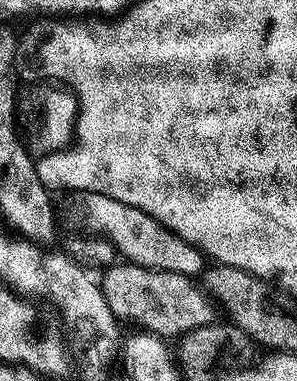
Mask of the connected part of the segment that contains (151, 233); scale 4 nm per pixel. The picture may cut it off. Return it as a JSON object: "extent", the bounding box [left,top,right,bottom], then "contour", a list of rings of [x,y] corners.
{"extent":[58,191,206,277],"contour":[[[74,191],[64,204],[59,204],[58,215],[69,227],[69,232],[77,235],[91,235],[101,239],[107,239],[110,245],[114,245],[117,256],[121,260],[136,263],[139,267],[145,267],[151,271],[169,271],[170,273],[182,273],[189,277],[196,277],[203,272],[206,266],[206,256],[190,241],[182,241],[166,225],[154,221],[142,209],[136,209],[134,205],[122,205],[122,201],[114,201],[114,197],[106,197],[102,193],[90,193],[89,191]]]}

